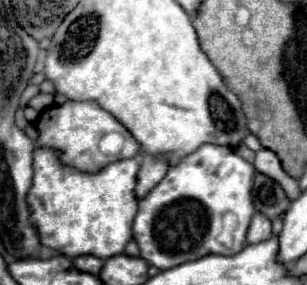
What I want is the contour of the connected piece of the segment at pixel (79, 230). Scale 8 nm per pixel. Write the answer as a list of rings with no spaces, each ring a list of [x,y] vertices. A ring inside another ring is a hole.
[[[33,149],[33,185],[27,191],[29,221],[39,233],[41,245],[55,249],[67,257],[95,255],[109,259],[123,253],[133,237],[133,219],[137,213],[137,181],[139,161],[121,159],[109,163],[99,173],[85,173],[61,163],[57,149]]]

